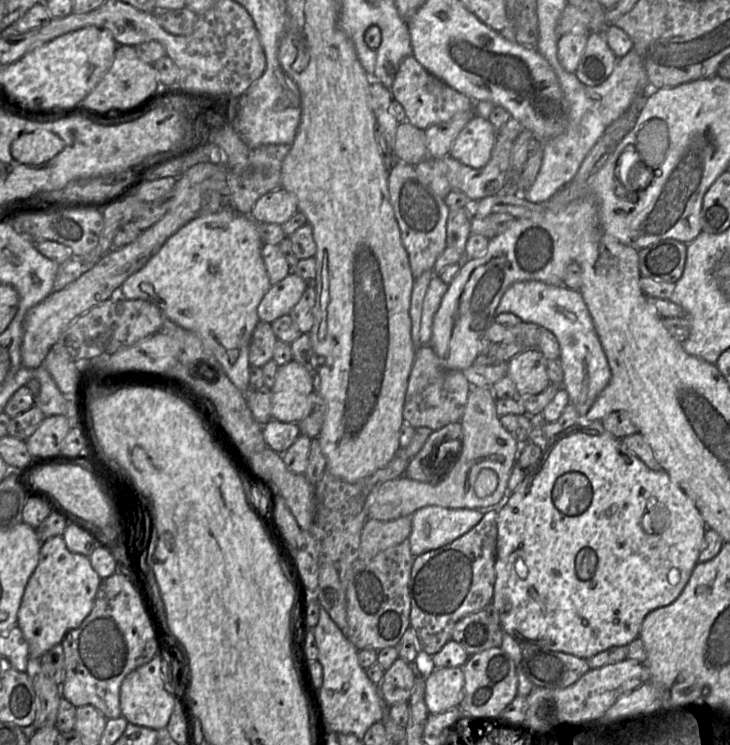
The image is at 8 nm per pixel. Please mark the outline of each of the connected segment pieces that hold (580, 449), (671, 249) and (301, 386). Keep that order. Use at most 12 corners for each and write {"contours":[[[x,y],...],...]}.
{"contours":[[[601,420],[498,512],[492,604],[588,659],[679,597],[707,526]],[[665,239],[639,250],[641,276],[676,283],[687,244]],[[291,360],[278,366],[272,418],[300,422],[316,377]]]}

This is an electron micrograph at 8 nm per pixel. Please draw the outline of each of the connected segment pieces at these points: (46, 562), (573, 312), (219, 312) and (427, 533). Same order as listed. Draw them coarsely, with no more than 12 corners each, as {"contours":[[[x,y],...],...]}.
{"contours":[[[62,536],[41,544],[16,624],[40,660],[94,606],[101,577]],[[535,280],[505,291],[555,335],[562,387],[584,417],[611,370],[580,291]],[[226,208],[171,235],[119,296],[198,335],[249,389],[271,287],[257,223]],[[494,506],[413,513],[416,558],[468,533]]]}

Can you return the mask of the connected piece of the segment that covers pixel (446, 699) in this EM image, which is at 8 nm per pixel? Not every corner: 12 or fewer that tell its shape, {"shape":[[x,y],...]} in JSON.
{"shape":[[462,667],[435,668],[425,679],[429,714],[459,707]]}

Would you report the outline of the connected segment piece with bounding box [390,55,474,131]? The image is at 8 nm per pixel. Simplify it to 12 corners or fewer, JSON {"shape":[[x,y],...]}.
{"shape":[[412,55],[390,92],[424,131],[474,109]]}

